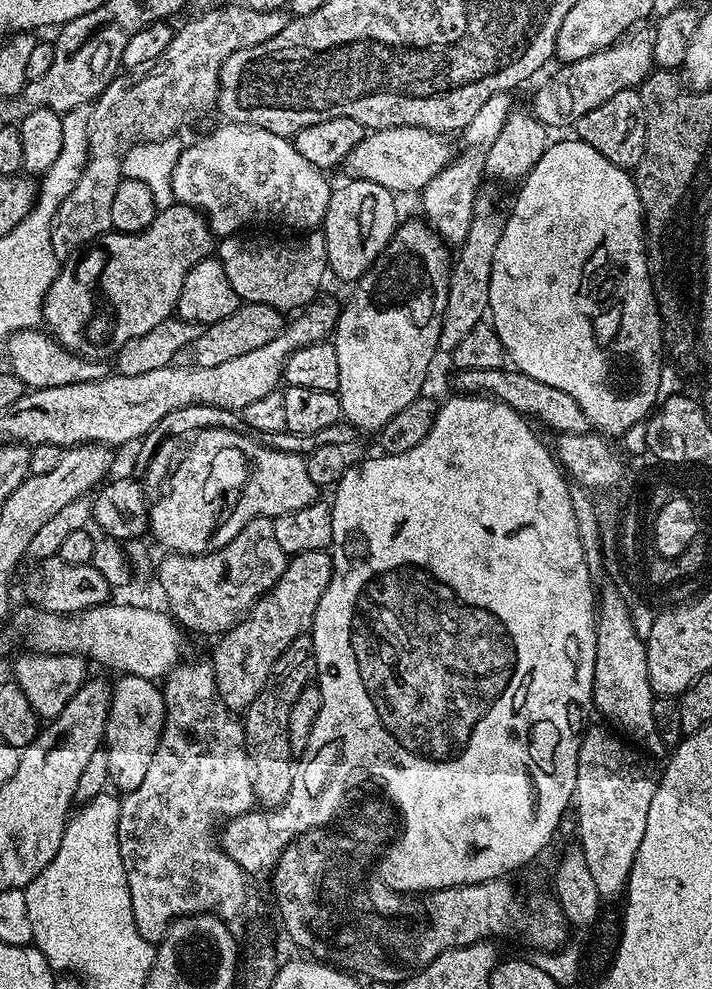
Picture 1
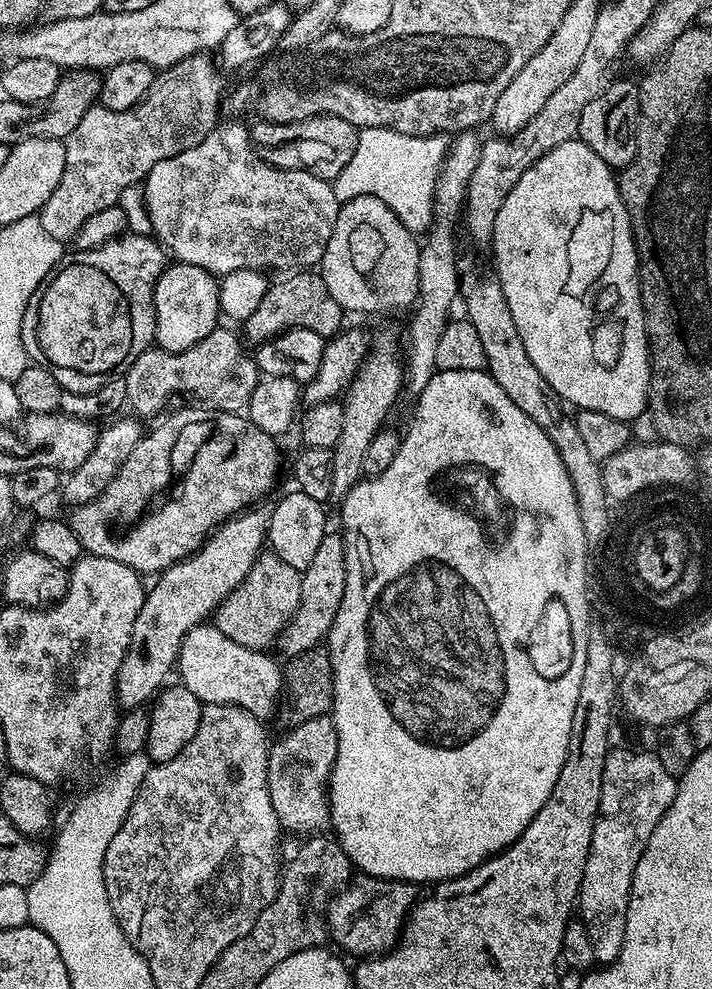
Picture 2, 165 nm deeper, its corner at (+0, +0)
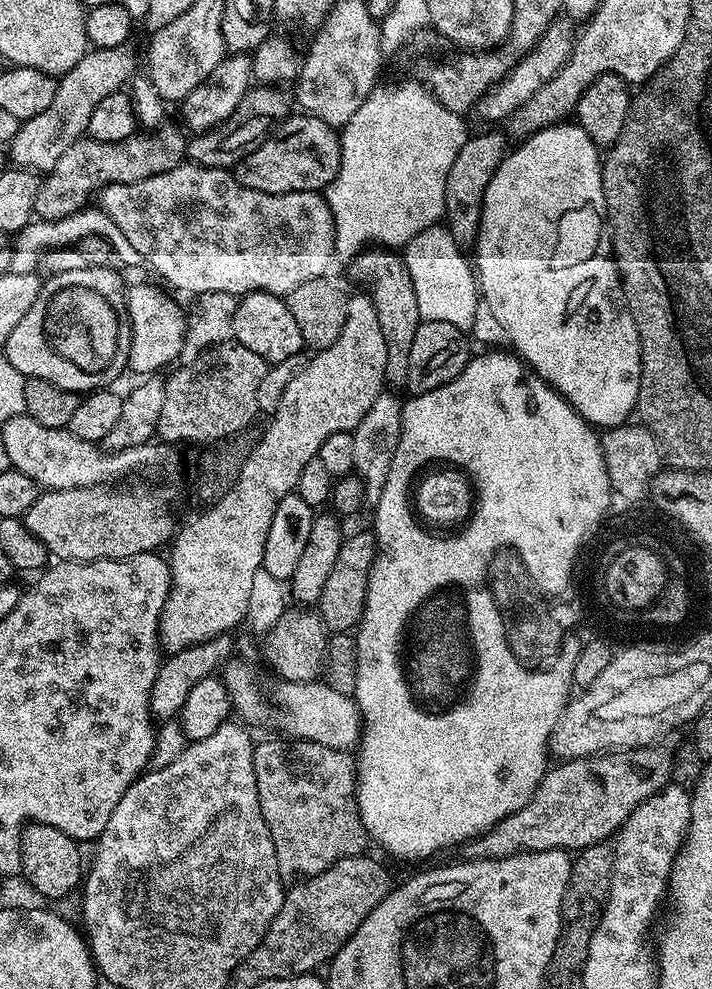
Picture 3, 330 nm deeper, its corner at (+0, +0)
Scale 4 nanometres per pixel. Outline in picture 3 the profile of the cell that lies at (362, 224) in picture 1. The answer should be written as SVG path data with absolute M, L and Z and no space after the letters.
M372 246L359 252L351 261L350 268L360 284L365 284L367 295L372 297L374 310L378 310L378 323L382 325L382 338L386 338L385 385L403 389L406 385L406 366L414 334L422 323L418 304L415 302L414 286L403 259L395 251L383 246Z

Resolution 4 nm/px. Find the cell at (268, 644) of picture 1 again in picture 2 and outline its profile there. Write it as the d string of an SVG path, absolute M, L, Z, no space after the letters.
M324 535L318 554L314 554L314 562L310 562L300 581L300 605L292 616L292 621L281 630L278 641L278 648L281 648L288 658L317 647L327 637L334 622L334 614L338 614L338 606L342 606L342 594L346 594L346 550L343 535Z

